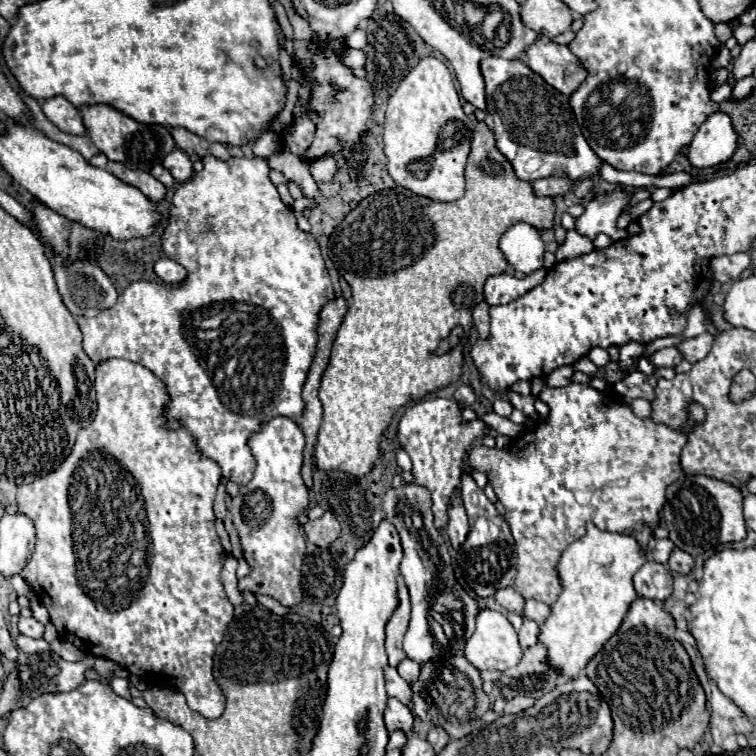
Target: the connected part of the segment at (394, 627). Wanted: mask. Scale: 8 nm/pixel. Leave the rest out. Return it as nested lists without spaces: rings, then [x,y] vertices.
[[[400,583],[398,595],[400,595],[398,609],[394,611],[392,619],[386,625],[386,653],[388,653],[388,663],[392,667],[398,667],[398,663],[406,659],[406,653],[402,649],[402,639],[410,621],[410,599],[408,599],[408,589],[404,587],[404,583]]]

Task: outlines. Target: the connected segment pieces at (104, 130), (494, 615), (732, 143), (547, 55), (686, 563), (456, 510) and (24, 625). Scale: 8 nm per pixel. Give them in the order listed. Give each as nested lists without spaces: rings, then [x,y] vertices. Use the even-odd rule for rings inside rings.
[[[84,105],[80,107],[84,127],[88,131],[88,137],[92,143],[112,161],[120,161],[126,167],[140,169],[140,171],[150,171],[152,165],[162,163],[164,157],[176,147],[172,145],[172,135],[170,129],[164,125],[144,125],[134,121],[132,117],[124,115],[122,111],[110,107],[110,105]]]
[[[482,609],[464,655],[480,671],[506,671],[522,659],[522,647],[518,643],[518,633],[502,613]]]
[[[722,111],[708,115],[690,143],[688,159],[694,167],[704,169],[728,161],[736,149],[736,131],[730,117]]]
[[[536,41],[526,51],[526,65],[542,75],[542,79],[558,89],[562,95],[570,97],[586,79],[588,71],[582,67],[580,59],[566,47],[552,41]]]
[[[676,549],[676,551],[672,553],[670,561],[668,561],[668,567],[670,567],[670,571],[672,571],[672,573],[688,575],[688,573],[692,571],[692,567],[694,567],[694,559],[692,559],[692,555],[688,555],[686,551]]]
[[[456,491],[456,497],[452,501],[452,511],[450,511],[450,521],[448,521],[448,535],[450,535],[452,547],[454,549],[462,547],[468,533],[470,533],[468,517],[466,517],[466,511],[464,511],[464,507],[460,503],[460,491]]]
[[[20,617],[18,629],[20,629],[20,633],[22,633],[22,635],[32,637],[32,639],[40,639],[40,637],[42,637],[42,633],[44,633],[44,625],[42,625],[40,621],[36,621],[34,617],[30,617],[30,619]]]

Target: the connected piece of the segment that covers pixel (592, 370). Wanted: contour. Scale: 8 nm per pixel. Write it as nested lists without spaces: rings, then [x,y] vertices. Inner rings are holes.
[[[587,356],[581,357],[574,365],[573,368],[575,371],[581,371],[586,373],[586,375],[596,375],[598,367],[588,359]]]

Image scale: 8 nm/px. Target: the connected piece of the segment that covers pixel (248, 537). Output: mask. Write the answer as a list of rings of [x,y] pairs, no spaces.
[[[274,417],[260,425],[248,439],[248,447],[256,461],[254,477],[240,487],[232,499],[232,521],[240,533],[244,559],[250,563],[252,573],[240,579],[240,591],[270,595],[284,607],[302,601],[302,561],[306,555],[306,539],[296,521],[298,513],[308,507],[308,489],[302,481],[302,451],[304,433],[290,417]]]

